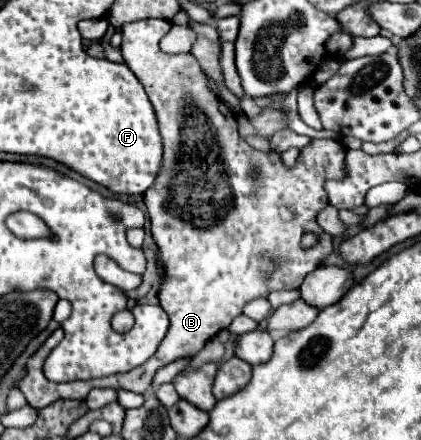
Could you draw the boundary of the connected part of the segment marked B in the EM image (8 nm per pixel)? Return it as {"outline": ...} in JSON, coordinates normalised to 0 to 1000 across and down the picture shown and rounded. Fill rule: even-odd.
{"outline":[[[340,43],[302,52],[287,66],[292,75],[287,120],[297,148],[321,166],[321,175],[344,198],[354,230],[368,248],[387,320],[382,398],[373,398],[373,416],[363,416],[363,425],[344,434],[344,466],[359,498],[359,530],[378,561],[378,589],[392,611],[387,643],[378,657],[378,693],[401,716],[406,730],[401,752],[382,789],[373,793],[368,811],[359,811],[325,839],[311,839],[306,848],[249,861],[216,861],[216,866],[126,870],[102,852],[102,820],[150,766],[150,752],[131,748],[116,761],[116,770],[69,811],[64,848],[40,870],[40,880],[64,902],[64,920],[83,930],[112,925],[116,916],[131,916],[140,907],[197,911],[221,880],[268,880],[268,884],[302,884],[316,893],[349,893],[373,839],[420,816],[468,807],[501,766],[511,766],[525,748],[539,748],[544,734],[563,716],[572,716],[582,689],[610,675],[634,675],[644,661],[715,652],[720,634],[791,570],[791,539],[758,516],[753,484],[777,470],[777,439],[767,430],[767,416],[777,407],[791,407],[796,398],[815,398],[815,361],[819,361],[815,330],[796,316],[743,316],[734,330],[715,339],[705,370],[696,380],[672,375],[667,348],[658,343],[601,339],[568,307],[558,257],[496,202],[492,175],[482,170],[468,134],[454,120],[401,125],[378,111],[378,93],[404,64],[406,57],[394,45]],[[720,530],[748,530],[762,543],[762,552],[724,570],[715,561]]]}

